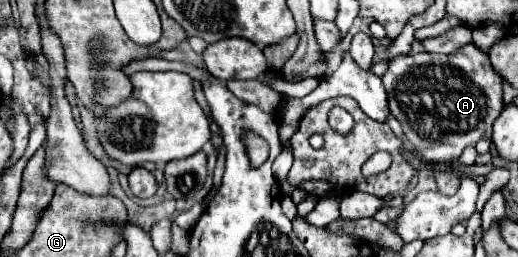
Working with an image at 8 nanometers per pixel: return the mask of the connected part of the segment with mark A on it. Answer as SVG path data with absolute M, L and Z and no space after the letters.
M474 43L464 45L456 53L418 53L400 55L388 61L388 69L382 75L382 83L388 93L388 107L392 117L402 125L402 131L416 153L428 161L456 161L466 147L476 147L480 139L492 137L492 123L500 115L502 103L502 75L492 67L488 53L478 49Z

